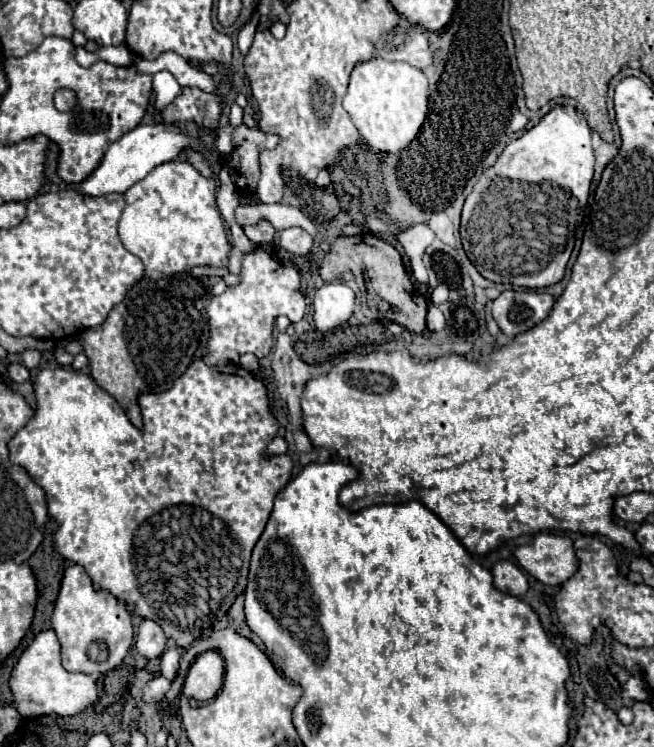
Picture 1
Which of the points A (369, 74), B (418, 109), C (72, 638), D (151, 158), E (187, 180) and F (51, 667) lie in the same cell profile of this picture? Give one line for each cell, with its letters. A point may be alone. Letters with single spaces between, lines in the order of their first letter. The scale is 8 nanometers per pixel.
A B
C
D
E
F

